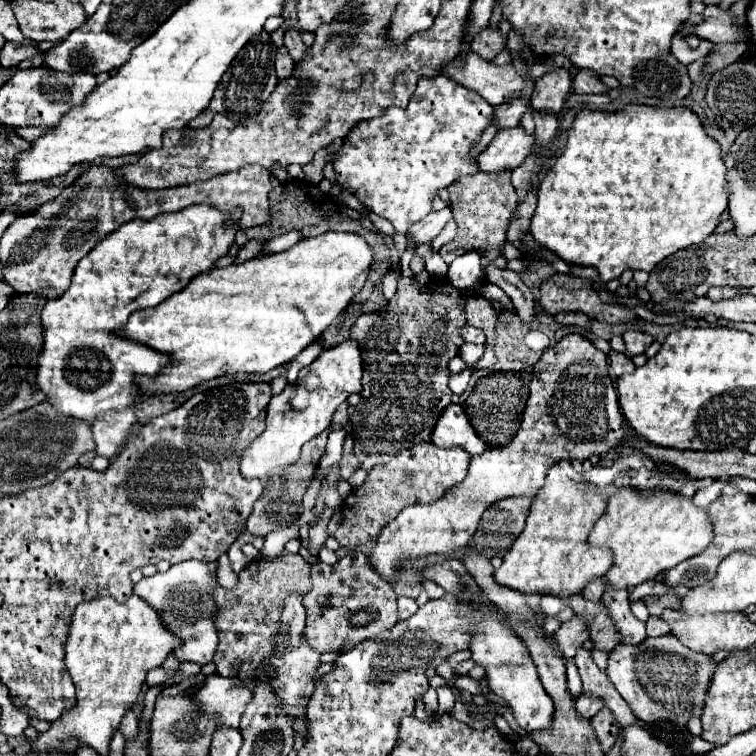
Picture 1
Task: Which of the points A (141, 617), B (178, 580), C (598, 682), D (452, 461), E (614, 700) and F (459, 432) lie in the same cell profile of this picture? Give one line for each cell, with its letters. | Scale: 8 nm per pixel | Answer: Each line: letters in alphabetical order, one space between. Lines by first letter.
A
B
C E
D
F

